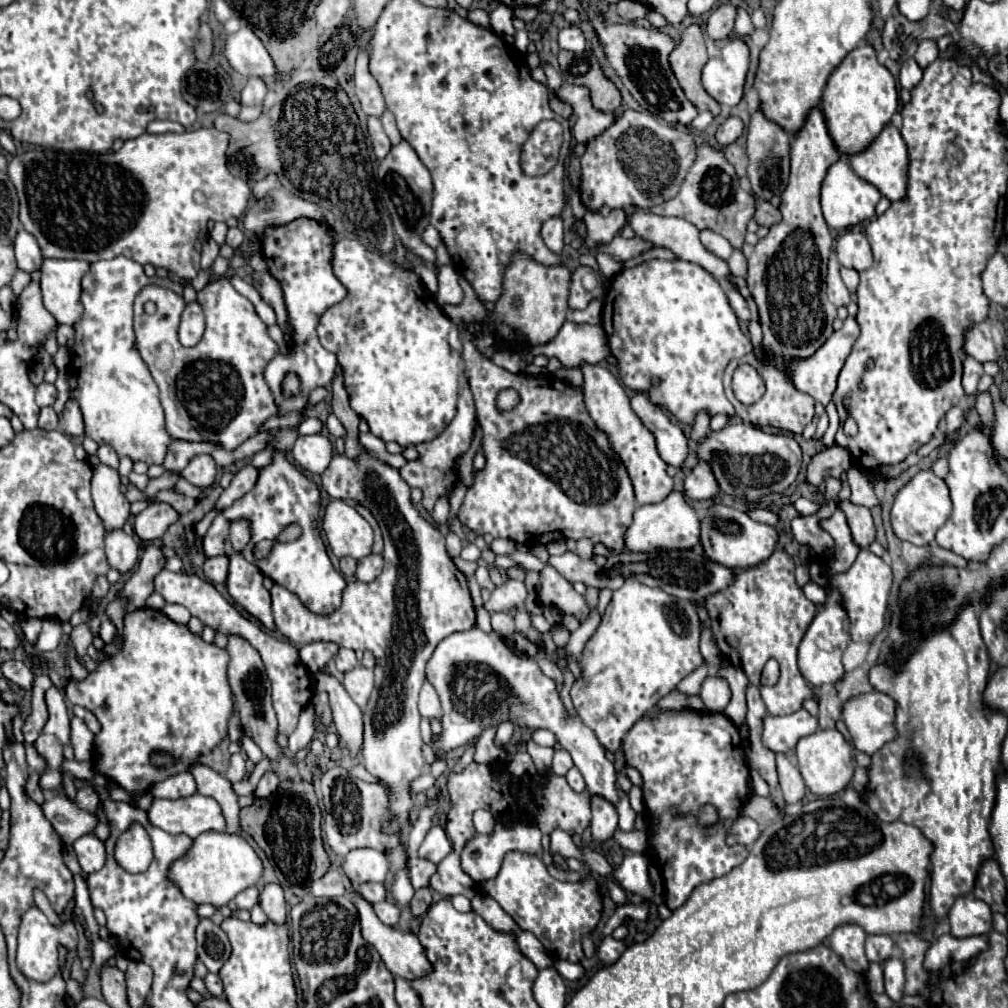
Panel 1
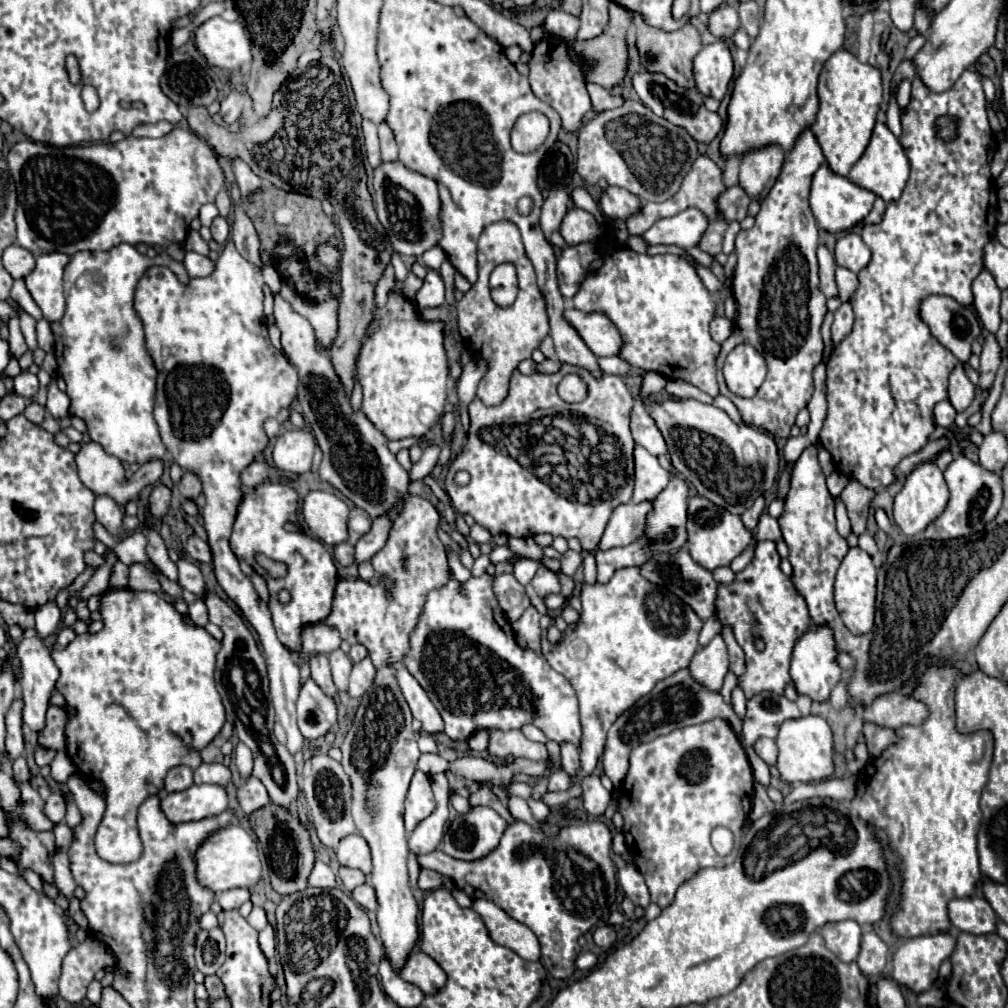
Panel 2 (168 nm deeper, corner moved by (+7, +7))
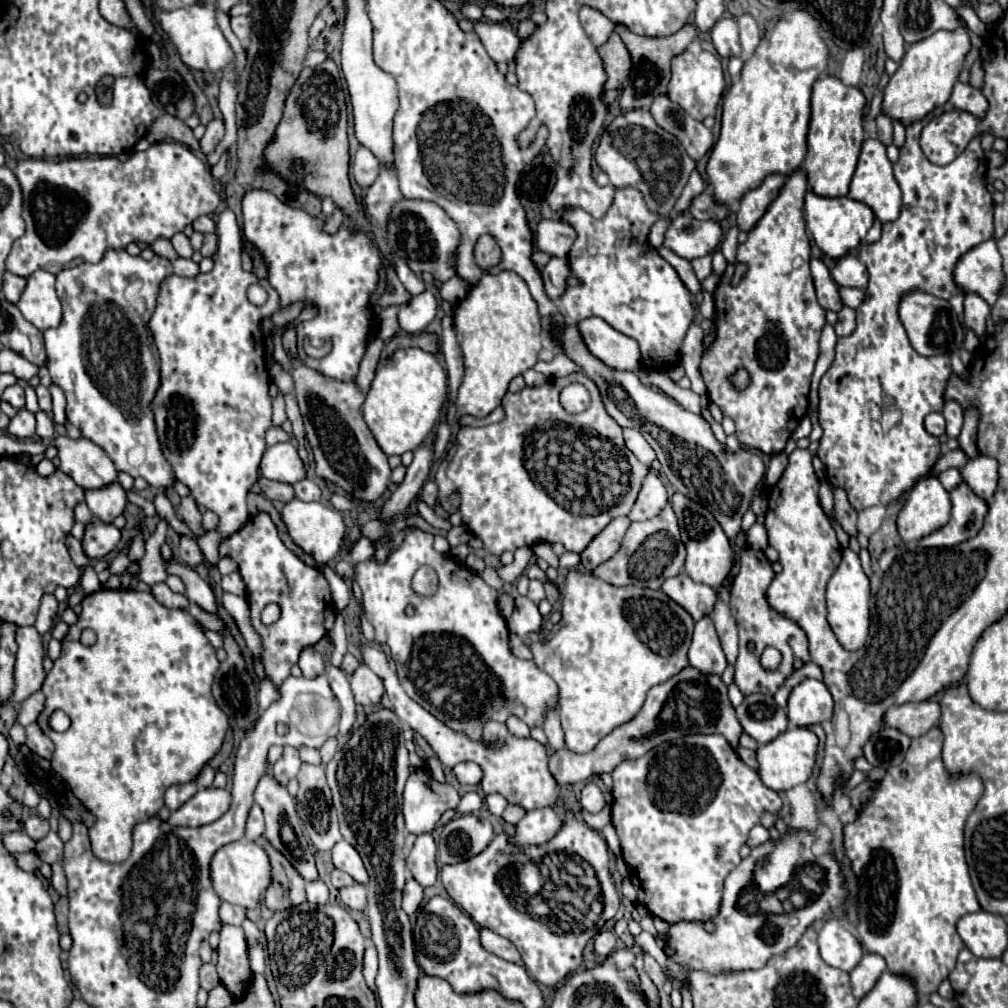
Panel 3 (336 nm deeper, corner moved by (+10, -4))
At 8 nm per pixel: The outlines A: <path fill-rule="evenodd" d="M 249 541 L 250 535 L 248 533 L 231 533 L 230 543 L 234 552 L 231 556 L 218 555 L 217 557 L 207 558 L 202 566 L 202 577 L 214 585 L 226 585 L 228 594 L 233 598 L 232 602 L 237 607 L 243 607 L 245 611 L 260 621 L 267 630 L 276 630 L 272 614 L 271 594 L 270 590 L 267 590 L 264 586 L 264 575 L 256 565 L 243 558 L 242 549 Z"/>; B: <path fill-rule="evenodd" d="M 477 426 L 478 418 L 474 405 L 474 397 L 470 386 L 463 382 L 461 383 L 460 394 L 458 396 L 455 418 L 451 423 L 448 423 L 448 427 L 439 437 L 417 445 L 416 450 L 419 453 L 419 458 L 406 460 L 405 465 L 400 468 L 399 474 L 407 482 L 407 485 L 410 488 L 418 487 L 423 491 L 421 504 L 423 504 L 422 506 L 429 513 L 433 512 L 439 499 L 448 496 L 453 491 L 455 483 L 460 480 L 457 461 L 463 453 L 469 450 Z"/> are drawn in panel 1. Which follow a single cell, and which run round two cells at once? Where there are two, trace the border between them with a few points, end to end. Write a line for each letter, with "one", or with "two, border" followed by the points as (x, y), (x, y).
A: two, border (229, 556), (228, 575), (225, 584)
B: one

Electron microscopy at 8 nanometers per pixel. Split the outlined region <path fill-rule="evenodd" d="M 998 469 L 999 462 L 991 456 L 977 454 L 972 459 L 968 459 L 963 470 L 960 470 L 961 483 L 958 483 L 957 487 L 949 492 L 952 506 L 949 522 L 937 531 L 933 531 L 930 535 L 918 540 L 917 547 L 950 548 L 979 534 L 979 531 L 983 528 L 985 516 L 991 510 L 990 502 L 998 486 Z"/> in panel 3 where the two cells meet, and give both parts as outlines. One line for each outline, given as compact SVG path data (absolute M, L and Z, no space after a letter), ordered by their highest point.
M977 454L972 459L967 460L965 467L960 472L962 481L965 481L976 495L990 504L998 486L998 469L997 459Z
M965 481L949 492L952 511L949 522L918 540L920 548L950 548L975 537L984 525L990 504L976 495Z

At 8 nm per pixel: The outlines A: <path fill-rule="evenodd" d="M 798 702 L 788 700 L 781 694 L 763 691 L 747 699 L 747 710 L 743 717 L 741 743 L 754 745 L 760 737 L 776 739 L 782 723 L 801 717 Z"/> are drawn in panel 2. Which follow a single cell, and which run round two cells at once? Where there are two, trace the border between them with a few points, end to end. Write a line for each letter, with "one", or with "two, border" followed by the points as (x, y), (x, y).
A: one

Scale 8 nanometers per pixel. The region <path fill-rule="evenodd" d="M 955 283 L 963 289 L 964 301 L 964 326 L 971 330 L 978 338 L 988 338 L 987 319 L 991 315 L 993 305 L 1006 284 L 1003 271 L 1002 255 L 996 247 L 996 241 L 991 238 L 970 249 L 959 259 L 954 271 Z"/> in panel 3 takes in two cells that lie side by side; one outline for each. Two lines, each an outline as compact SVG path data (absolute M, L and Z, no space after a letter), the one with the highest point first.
M988 239L967 251L955 267L954 279L963 293L977 293L993 308L1006 284L996 241Z
M964 292L964 326L971 330L978 338L988 338L987 319L991 315L992 308L987 301L977 293Z

